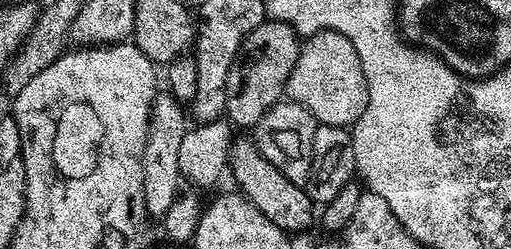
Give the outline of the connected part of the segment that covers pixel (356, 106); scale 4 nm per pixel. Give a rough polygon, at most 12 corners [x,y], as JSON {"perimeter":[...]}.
{"perimeter":[[346,36],[300,47],[287,97],[321,127],[355,126],[368,81]]}

